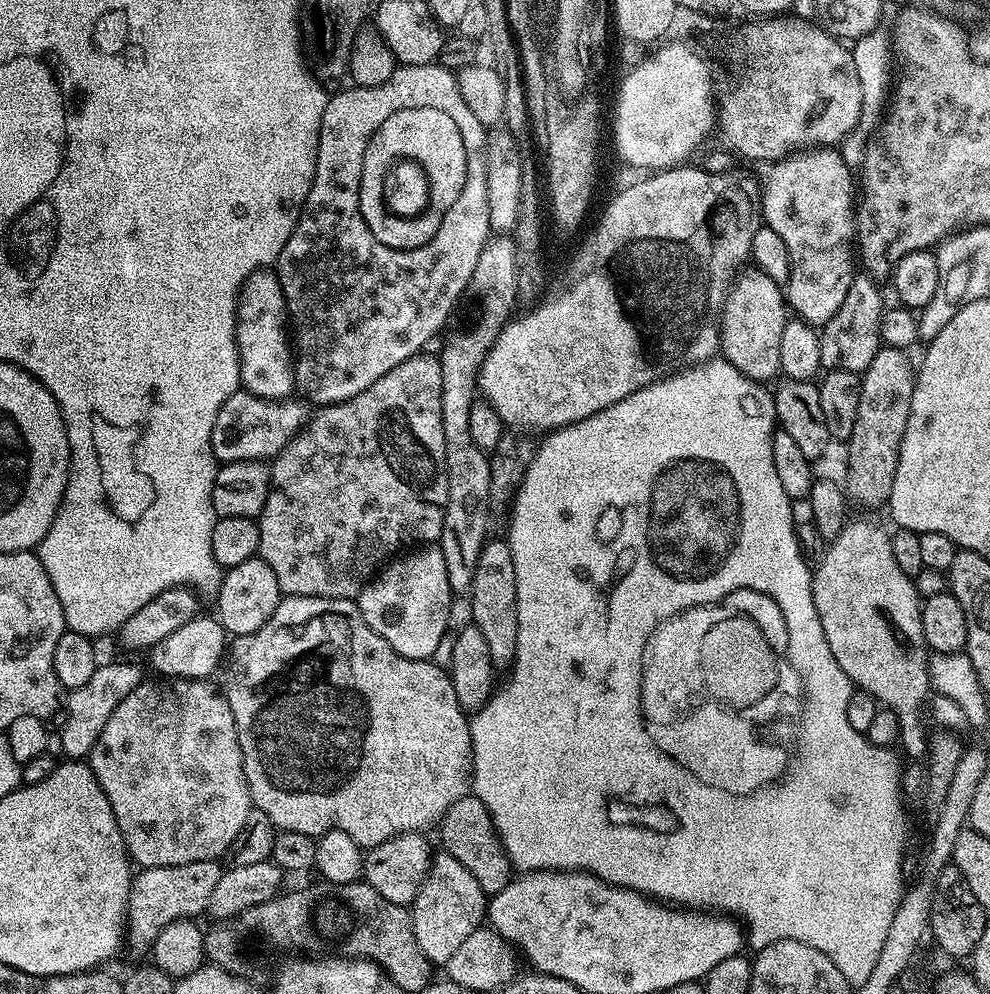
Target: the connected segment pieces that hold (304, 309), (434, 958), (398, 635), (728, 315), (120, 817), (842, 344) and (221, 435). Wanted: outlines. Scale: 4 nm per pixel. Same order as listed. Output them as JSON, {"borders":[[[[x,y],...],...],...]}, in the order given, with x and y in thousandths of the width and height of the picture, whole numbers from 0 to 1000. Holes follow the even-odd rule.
{"borders":[[[[443,62],[432,64],[432,72],[420,72],[420,89],[416,89],[416,85],[412,85],[412,97],[416,97],[416,93],[424,93],[424,97],[420,97],[420,105],[440,105],[440,109],[448,109],[448,113],[457,113],[457,119],[461,120],[461,125],[465,125],[465,133],[469,133],[469,147],[473,145],[473,152],[470,153],[470,160],[473,163],[473,185],[469,185],[469,197],[465,197],[465,201],[460,201],[452,212],[455,220],[447,220],[447,228],[444,229],[442,235],[438,235],[436,239],[427,248],[416,254],[405,254],[403,252],[394,252],[393,247],[388,247],[382,243],[381,239],[375,237],[374,229],[363,214],[362,197],[363,197],[363,177],[366,175],[366,159],[370,154],[371,144],[378,137],[378,133],[385,127],[384,121],[380,121],[380,125],[376,125],[376,121],[372,121],[372,125],[368,125],[368,121],[364,121],[364,113],[368,113],[368,105],[364,105],[364,93],[361,93],[358,87],[347,87],[342,91],[336,92],[331,98],[330,113],[335,113],[335,125],[331,125],[331,129],[323,129],[323,138],[321,139],[321,163],[317,171],[317,183],[313,187],[313,195],[309,195],[309,203],[303,212],[301,223],[297,227],[296,233],[299,237],[303,237],[303,233],[307,233],[307,237],[315,237],[315,241],[335,241],[335,237],[339,237],[339,245],[347,245],[347,241],[352,241],[352,245],[372,245],[372,249],[368,249],[368,254],[295,254],[295,245],[289,243],[289,247],[285,247],[285,256],[279,261],[277,273],[279,279],[283,281],[285,288],[285,296],[287,303],[291,309],[291,321],[293,323],[293,334],[297,339],[297,369],[299,372],[299,388],[298,393],[304,394],[308,398],[306,401],[315,408],[326,408],[328,406],[343,406],[346,402],[358,400],[362,396],[366,396],[366,392],[370,392],[374,388],[378,388],[378,384],[382,384],[382,380],[386,380],[386,376],[390,376],[394,372],[398,372],[398,368],[402,368],[402,364],[410,364],[410,360],[419,358],[420,355],[429,353],[433,349],[432,345],[439,340],[444,334],[444,329],[453,322],[453,317],[461,310],[461,305],[465,302],[465,297],[474,291],[477,283],[477,266],[457,266],[457,233],[459,223],[464,221],[485,221],[485,225],[490,231],[496,230],[495,211],[491,207],[491,183],[489,171],[489,142],[491,140],[491,127],[487,123],[483,123],[483,119],[479,119],[479,115],[475,115],[475,107],[471,107],[471,103],[467,103],[467,97],[461,87],[460,75],[454,69],[447,68]],[[343,94],[346,97],[356,97],[356,105],[352,105],[352,117],[347,117],[347,101],[343,101]],[[331,133],[335,133],[335,153],[331,153]],[[343,133],[347,133],[347,137],[352,137],[352,133],[360,133],[360,137],[364,137],[364,133],[368,133],[368,141],[360,141],[360,137],[356,137],[356,141],[343,141]],[[339,145],[347,145],[347,157],[352,157],[352,165],[343,165],[343,149],[339,149]]],[[[444,855],[437,860],[432,882],[426,887],[414,916],[418,944],[422,944],[426,960],[430,960],[438,972],[449,972],[466,954],[467,948],[490,929],[491,899],[463,863]]],[[[420,549],[393,562],[364,595],[362,607],[366,622],[402,658],[419,664],[436,664],[457,620],[457,603],[451,561],[446,561],[444,550]]],[[[756,268],[739,283],[739,288],[731,299],[731,309],[727,311],[725,329],[727,332],[727,354],[730,361],[735,362],[754,380],[776,384],[780,377],[788,374],[786,351],[790,341],[792,325],[798,320],[794,309],[793,291],[782,284],[782,280],[770,276],[770,272],[763,268]]],[[[181,682],[146,683],[123,706],[119,706],[115,718],[107,722],[107,730],[103,730],[103,738],[99,738],[99,746],[95,746],[93,758],[87,763],[87,768],[93,773],[95,783],[99,783],[99,791],[103,791],[103,799],[107,799],[107,807],[111,807],[111,815],[115,815],[115,823],[119,827],[119,835],[125,844],[125,852],[129,854],[130,862],[142,874],[163,873],[164,871],[188,871],[192,867],[205,865],[221,866],[229,858],[232,847],[240,843],[240,835],[248,827],[248,819],[253,819],[256,807],[246,778],[244,755],[240,746],[240,734],[236,730],[236,718],[232,718],[232,706],[226,701],[225,695],[218,692],[209,683],[183,684]]],[[[865,276],[859,284],[851,306],[844,315],[830,327],[828,334],[828,368],[832,372],[849,370],[856,374],[872,375],[883,364],[883,356],[891,348],[889,317],[895,306],[889,303],[886,283],[876,276]]],[[[240,392],[228,400],[224,412],[220,412],[220,421],[216,421],[216,433],[214,434],[214,452],[219,464],[232,463],[265,463],[274,464],[281,456],[291,448],[296,439],[303,434],[309,423],[308,407],[298,406],[298,401],[267,402],[255,394]]]]}

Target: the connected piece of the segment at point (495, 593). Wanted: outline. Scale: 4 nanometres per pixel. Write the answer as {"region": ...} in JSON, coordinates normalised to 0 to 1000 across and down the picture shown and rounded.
{"region":[[[494,542],[489,552],[485,554],[485,560],[479,569],[475,603],[477,603],[475,624],[483,634],[487,634],[491,650],[495,654],[498,673],[516,673],[523,654],[523,594],[519,581],[519,557],[512,542]]]}

